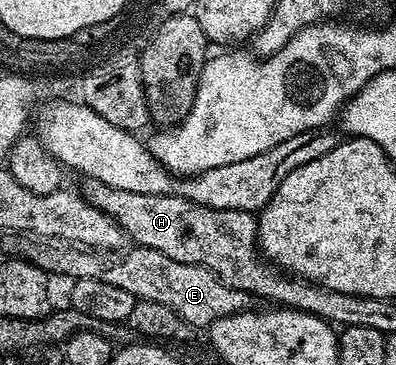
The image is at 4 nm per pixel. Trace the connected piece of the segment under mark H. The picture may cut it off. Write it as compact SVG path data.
M86 179L84 183L83 197L87 203L114 220L134 245L159 250L159 254L167 254L167 258L175 262L198 264L199 267L214 272L227 286L242 287L243 281L233 276L233 271L237 268L236 262L229 260L226 264L220 264L217 259L221 256L224 244L229 248L237 248L240 244L245 248L258 247L254 213L215 210L182 196L131 194L131 190L115 190L115 186L107 186L98 180Z

